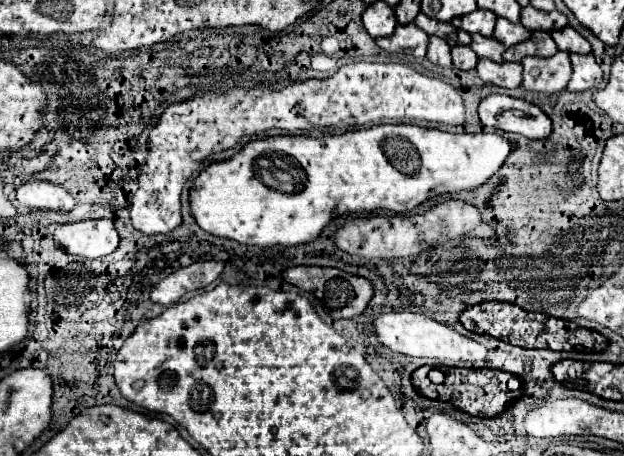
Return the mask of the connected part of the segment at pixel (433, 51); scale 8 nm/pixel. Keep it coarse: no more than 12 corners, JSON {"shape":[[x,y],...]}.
{"shape":[[430,36],[428,58],[432,64],[452,66],[450,46]]}

